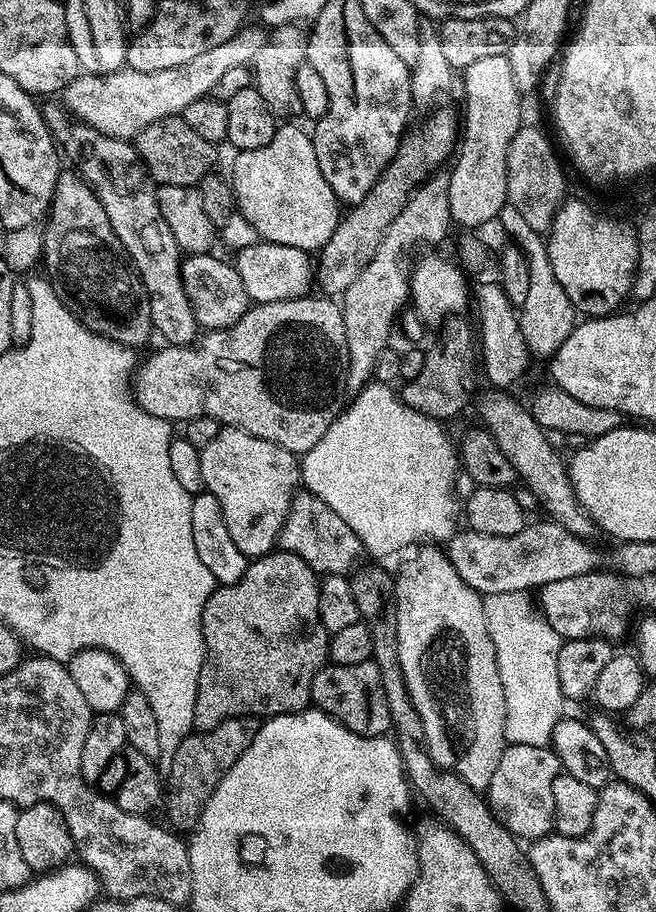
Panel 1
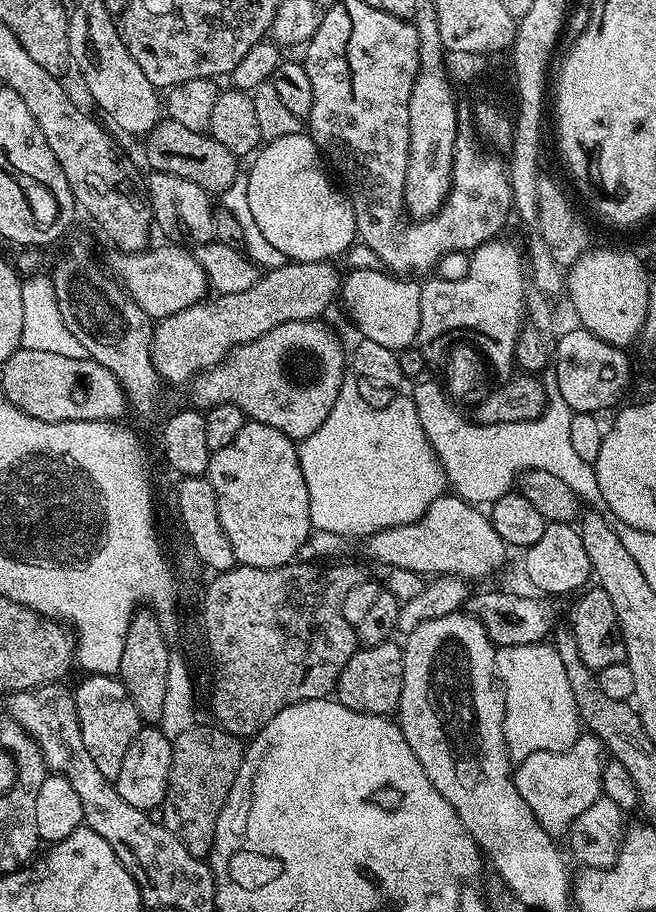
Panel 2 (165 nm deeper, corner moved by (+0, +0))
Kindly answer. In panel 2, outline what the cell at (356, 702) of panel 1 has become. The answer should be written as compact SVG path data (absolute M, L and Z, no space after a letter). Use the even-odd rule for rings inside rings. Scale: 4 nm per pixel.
M395 639L369 648L357 647L355 654L342 666L334 689L334 698L342 706L371 716L391 717L400 707L404 649Z

